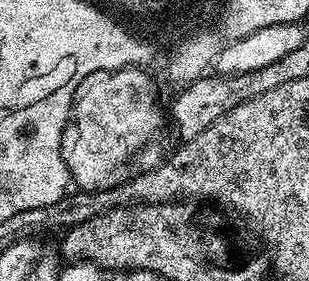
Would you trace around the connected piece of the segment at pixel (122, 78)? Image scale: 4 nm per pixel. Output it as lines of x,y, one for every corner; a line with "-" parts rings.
142,68
99,72
88,76
78,87
70,120
62,127
62,155
71,183
79,191
97,191
117,186
131,177
137,158
146,158
153,152
154,141
162,134
162,106
158,103
154,82
146,72

